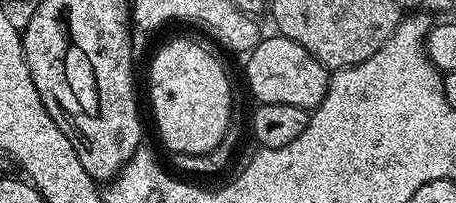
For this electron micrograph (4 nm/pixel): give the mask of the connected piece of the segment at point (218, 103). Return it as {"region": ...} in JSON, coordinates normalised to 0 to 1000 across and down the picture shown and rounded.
{"region":[[[368,202],[333,281],[333,325],[325,340],[325,478],[333,493],[333,576],[342,591],[342,635],[351,650],[351,675],[360,690],[360,714],[377,734],[379,759],[414,754],[434,764],[436,754],[456,754],[474,734],[480,709],[489,704],[489,675],[496,670],[509,601],[509,419],[500,404],[500,360],[491,345],[491,320],[456,241],[445,241],[430,202]]]}

